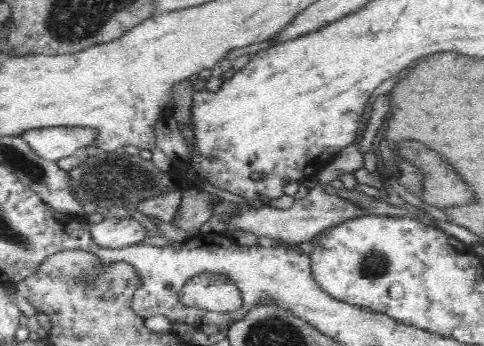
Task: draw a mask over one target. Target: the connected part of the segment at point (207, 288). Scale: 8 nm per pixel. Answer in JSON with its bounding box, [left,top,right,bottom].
[178,274,243,313]

